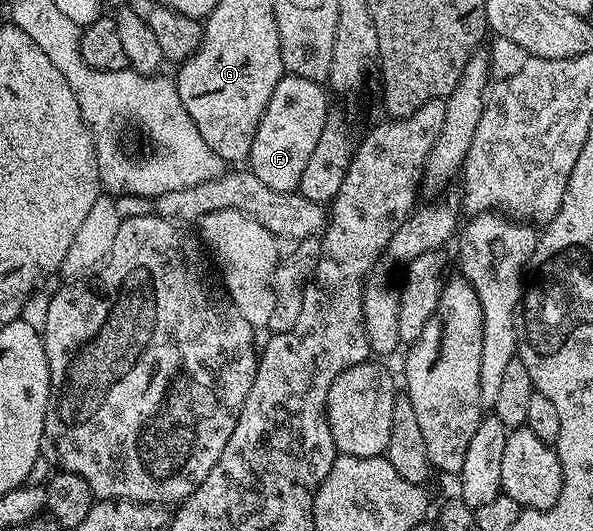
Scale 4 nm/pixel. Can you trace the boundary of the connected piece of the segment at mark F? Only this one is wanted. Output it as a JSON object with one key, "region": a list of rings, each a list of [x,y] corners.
{"region":[[[288,74],[281,77],[279,86],[275,86],[275,94],[271,94],[271,102],[267,102],[263,118],[259,118],[247,157],[248,171],[253,172],[259,182],[271,186],[271,190],[297,191],[299,178],[303,178],[303,170],[327,122],[325,111],[329,108],[329,100],[324,91],[326,89],[320,84]]]}

